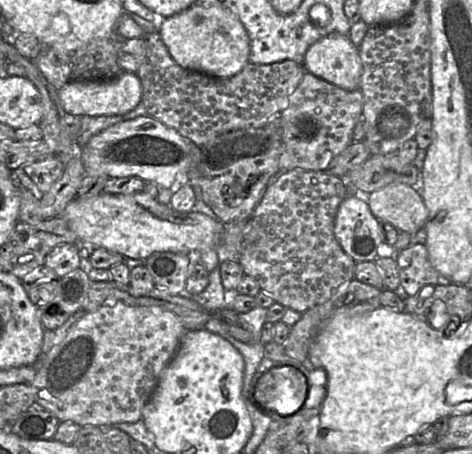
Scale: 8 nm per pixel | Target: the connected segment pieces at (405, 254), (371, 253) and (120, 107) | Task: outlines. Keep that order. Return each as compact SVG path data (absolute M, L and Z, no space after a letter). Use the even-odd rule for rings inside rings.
M424 244L409 245L395 254L395 260L403 294L415 296L426 286L439 284L439 273L432 266Z
M347 196L337 210L334 235L355 262L374 261L383 252L379 222L368 203L356 196Z
M122 71L108 80L77 80L58 90L61 104L71 115L112 116L133 110L142 100L141 82L136 74Z

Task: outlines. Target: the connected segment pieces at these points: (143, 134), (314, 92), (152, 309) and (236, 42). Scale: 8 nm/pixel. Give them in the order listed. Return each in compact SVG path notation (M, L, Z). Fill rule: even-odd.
M145 115L119 122L92 136L81 149L81 161L88 176L134 176L145 182L156 183L159 189L169 188L173 193L176 186L187 177L191 165L191 143L175 129L166 126L149 115Z
M306 72L289 97L287 107L279 115L283 126L284 143L284 151L279 161L281 172L295 169L327 171L335 164L335 159L353 143L353 130L362 112L363 96L360 90L347 91Z
M118 302L115 305L103 306L96 311L85 311L85 315L69 327L65 338L59 344L52 347L48 353L41 353L33 364L36 375L30 385L34 390L35 404L51 412L60 422L71 421L81 427L111 426L117 423L137 422L142 419L142 408L150 398L163 368L175 355L181 338L186 331L182 322L172 311L155 305L132 306Z
M194 4L162 19L159 33L171 57L181 67L213 78L230 78L249 63L250 41L239 18L218 6Z

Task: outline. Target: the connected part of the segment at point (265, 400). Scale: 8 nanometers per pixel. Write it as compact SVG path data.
M279 364L259 377L254 388L254 399L262 411L289 416L303 406L307 392L304 374L294 366Z

